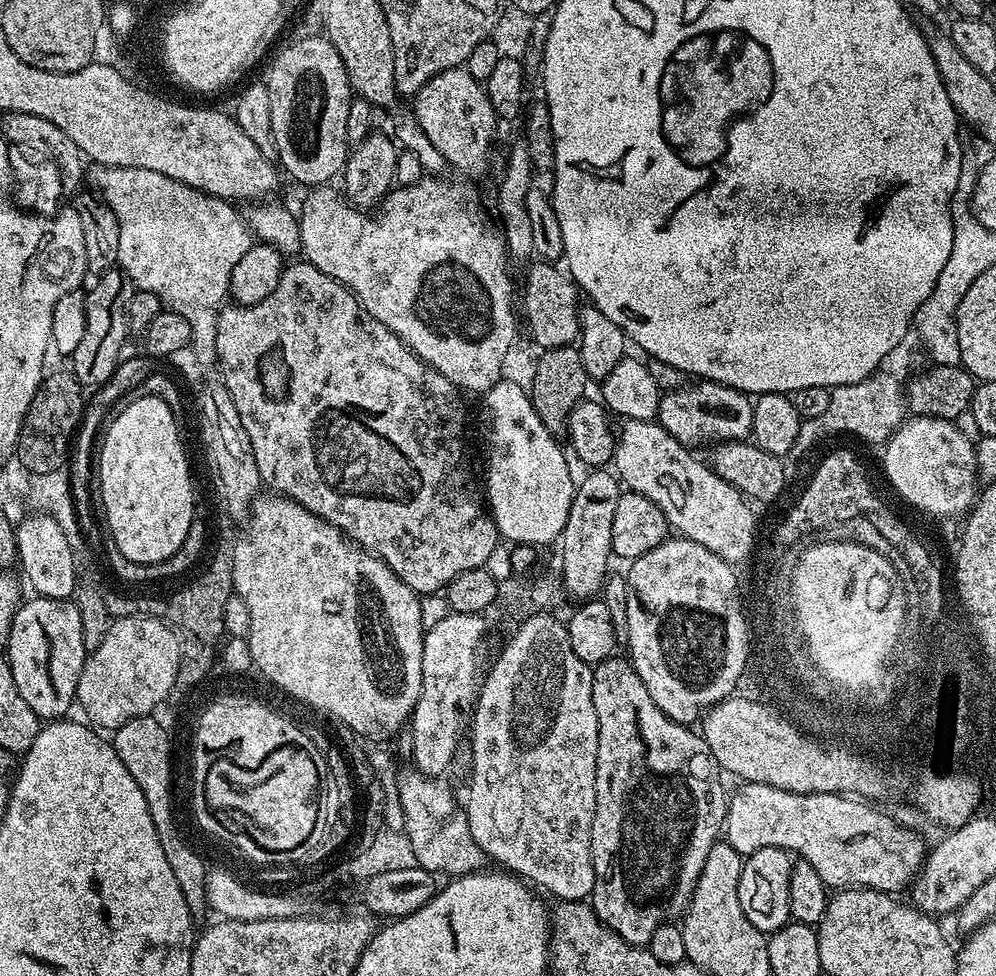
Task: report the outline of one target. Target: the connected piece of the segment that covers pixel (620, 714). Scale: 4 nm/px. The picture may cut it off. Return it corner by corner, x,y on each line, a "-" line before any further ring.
616,659
604,660
592,669
592,697
594,710
598,710
598,766
594,782
596,809
590,830
590,854
594,862
594,886
590,903
596,917
611,932
618,934
618,938
622,938
627,944
646,946
663,924
683,917
684,911
688,909
688,903
694,894
694,886
698,882
698,874
702,874
702,866
706,862
706,854
710,854
710,850
721,839
724,818
728,814
729,797
726,792
724,796
724,784
720,781
721,766
714,758
714,754
710,754
710,746
706,746
703,735
696,733
695,736
691,727
674,722
665,712
658,710
654,698
650,698
650,690
642,686
642,678
638,678
631,663
627,659

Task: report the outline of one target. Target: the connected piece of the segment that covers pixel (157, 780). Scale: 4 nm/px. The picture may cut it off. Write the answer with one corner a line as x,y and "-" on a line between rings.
151,715
139,716
126,722
111,733
112,749
122,758
122,766
130,770
130,778
138,782
138,790
142,790
142,798
146,798
146,806
150,806
150,818
154,818
154,830
158,830
158,838
162,842
162,854
166,854
166,862
174,870
174,878
178,878
178,886
186,898
186,906
190,906
193,917
203,917
203,869
200,861
181,843
179,832
170,828
168,816
168,748
164,733
151,722

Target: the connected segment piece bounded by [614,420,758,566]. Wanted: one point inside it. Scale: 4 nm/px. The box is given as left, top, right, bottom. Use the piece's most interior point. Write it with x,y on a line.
704,507

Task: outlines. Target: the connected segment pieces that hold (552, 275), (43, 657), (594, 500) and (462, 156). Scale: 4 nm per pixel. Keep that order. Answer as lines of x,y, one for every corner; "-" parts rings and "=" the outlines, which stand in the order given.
538,260
528,272
524,282
522,304
524,314
533,340
541,349
562,348
577,341
580,331
579,289
575,281
560,267
553,263
=
33,595
32,600
25,599
16,609
10,634
6,641
8,665
14,674
14,686
18,686
18,694
26,701
26,706
34,710
41,721
55,722
67,717
76,704
78,678
82,674
82,666
86,659
84,639
82,638
82,614
72,600
55,600
45,596
=
608,470
589,471
592,473
575,485
569,517
566,518
563,535
558,540
558,547
561,548
560,576
564,579
565,590
576,599
576,602
599,597
604,582
610,575
608,560
613,559
612,527
622,484
611,471
604,471
=
467,67
442,70
421,86
414,97
414,113
427,138
446,162
468,178
480,176
488,168
492,139
496,136
498,117
488,97
488,89
475,80

